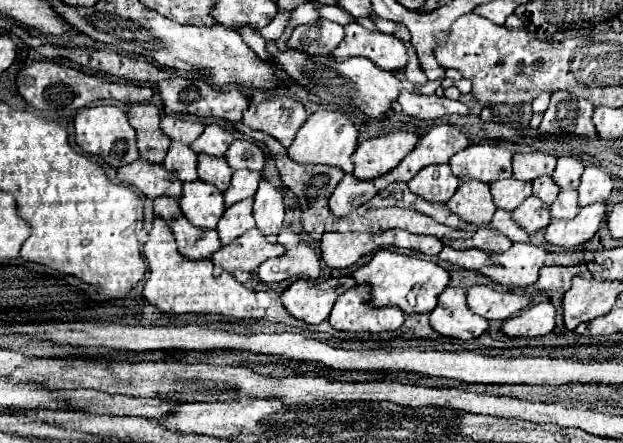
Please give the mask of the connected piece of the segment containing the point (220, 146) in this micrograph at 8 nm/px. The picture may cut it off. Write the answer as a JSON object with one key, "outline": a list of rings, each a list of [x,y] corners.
{"outline":[[[209,124],[205,132],[191,144],[195,154],[209,154],[209,156],[225,156],[227,148],[233,144],[235,136],[219,124]]]}

